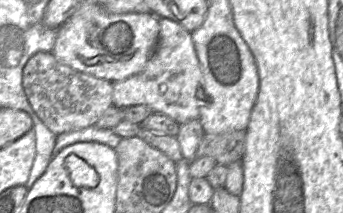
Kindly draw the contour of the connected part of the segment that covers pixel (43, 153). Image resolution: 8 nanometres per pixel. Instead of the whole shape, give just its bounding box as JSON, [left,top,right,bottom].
[25,114,57,190]

